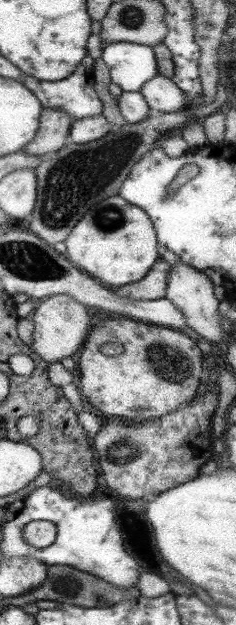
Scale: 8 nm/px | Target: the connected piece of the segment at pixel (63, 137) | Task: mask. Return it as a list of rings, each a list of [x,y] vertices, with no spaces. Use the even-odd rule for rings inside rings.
[[[42,108],[35,137],[27,143],[22,152],[42,156],[57,151],[68,142],[72,121],[67,112],[55,108]]]

